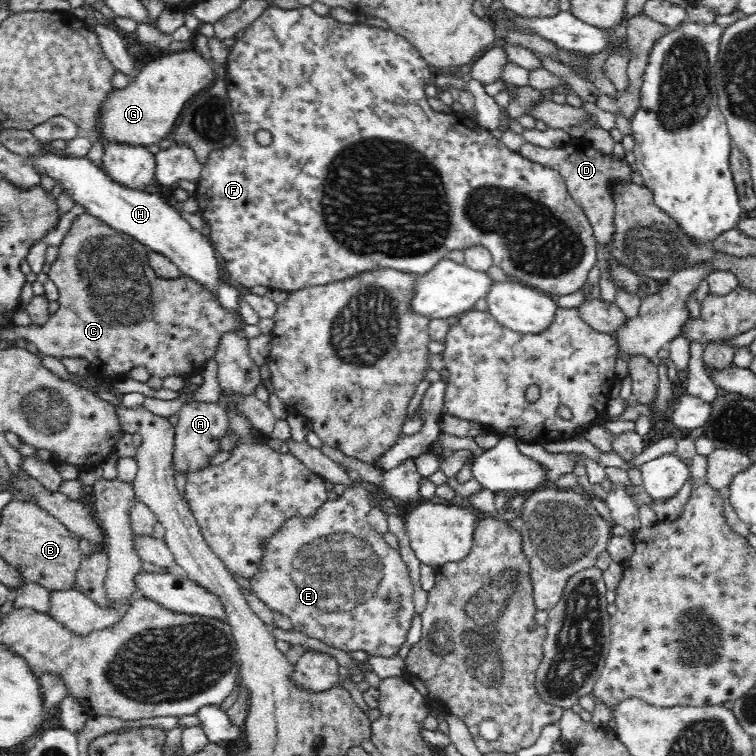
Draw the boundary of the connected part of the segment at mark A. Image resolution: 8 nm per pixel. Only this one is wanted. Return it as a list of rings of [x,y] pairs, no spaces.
[[[218,402],[185,403],[179,410],[178,423],[175,426],[174,442],[174,472],[183,470],[186,474],[207,467],[210,457],[218,452],[219,440],[226,436],[229,429],[228,415],[224,407]]]

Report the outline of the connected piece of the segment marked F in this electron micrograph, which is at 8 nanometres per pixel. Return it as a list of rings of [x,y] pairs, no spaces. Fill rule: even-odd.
[[[269,5],[248,28],[229,52],[225,82],[232,108],[234,123],[238,129],[236,140],[224,148],[216,148],[203,164],[202,174],[196,183],[195,199],[203,220],[210,228],[209,240],[216,252],[226,261],[226,272],[241,286],[266,286],[293,293],[302,288],[324,286],[358,276],[362,272],[381,268],[426,274],[432,270],[450,250],[464,250],[482,245],[490,251],[492,262],[508,276],[520,278],[522,284],[544,290],[547,293],[566,296],[589,289],[588,272],[597,265],[597,240],[585,212],[568,192],[563,176],[556,169],[548,168],[514,152],[501,139],[496,139],[488,129],[463,113],[434,112],[428,105],[424,88],[430,84],[431,72],[426,60],[414,44],[392,29],[382,29],[360,22],[350,24],[329,14],[322,17],[311,7],[286,10]],[[268,130],[272,142],[262,146],[256,140],[256,132]]]

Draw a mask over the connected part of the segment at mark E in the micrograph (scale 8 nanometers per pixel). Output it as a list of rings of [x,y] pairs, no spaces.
[[[364,485],[342,488],[338,498],[326,500],[314,516],[294,516],[288,520],[267,543],[259,574],[249,581],[260,601],[290,618],[293,630],[338,650],[363,650],[373,656],[392,658],[398,656],[416,614],[414,586],[399,550],[390,548],[367,522],[371,508],[368,495]]]

